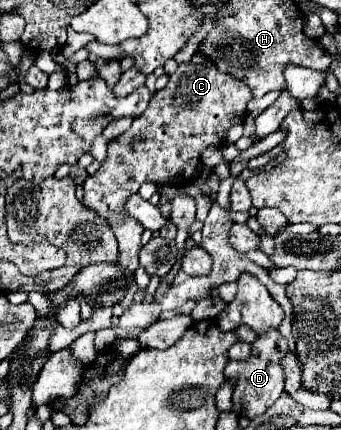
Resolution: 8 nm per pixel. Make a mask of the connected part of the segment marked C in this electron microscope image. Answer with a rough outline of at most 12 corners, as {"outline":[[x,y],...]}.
{"outline":[[202,52],[178,64],[84,180],[118,264],[144,228],[142,182],[190,184],[252,94]]}

